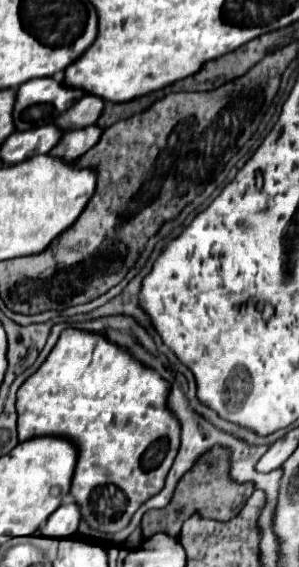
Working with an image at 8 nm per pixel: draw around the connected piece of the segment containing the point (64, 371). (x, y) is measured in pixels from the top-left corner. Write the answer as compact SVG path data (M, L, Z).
M66 329L56 347L50 351L50 355L46 357L46 361L40 365L40 369L36 373L32 373L18 389L16 393L16 413L18 413L18 441L28 441L34 437L64 437L68 441L74 441L76 451L78 451L78 461L76 461L76 471L72 475L72 485L70 485L70 495L74 499L74 503L80 507L80 515L82 521L86 521L90 525L90 529L98 529L102 533L118 533L122 531L132 515L138 511L138 507L142 503L146 503L150 497L154 497L156 493L160 493L160 489L164 487L164 479L166 473L172 467L172 461L178 453L178 445L180 445L180 425L176 421L176 417L166 409L166 395L168 395L170 385L152 369L144 367L142 363L138 363L130 353L126 353L124 349L116 347L114 343L110 343L108 339L104 339L102 335L96 333L88 333L88 331L78 331L78 329Z

